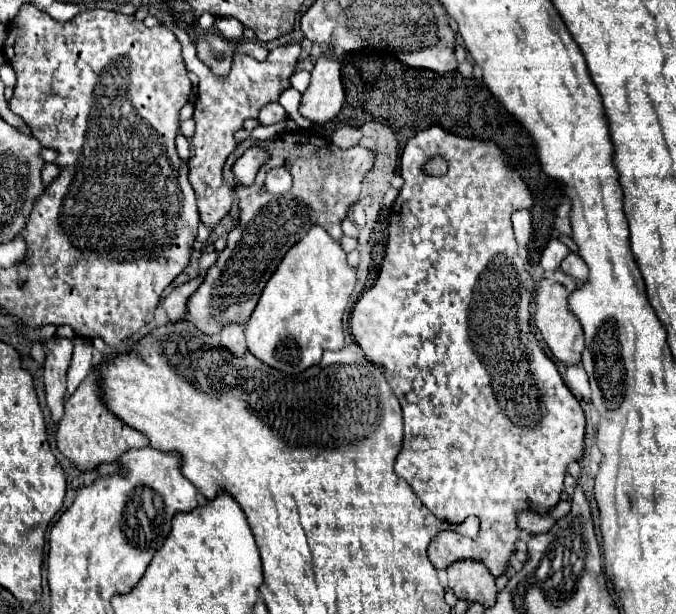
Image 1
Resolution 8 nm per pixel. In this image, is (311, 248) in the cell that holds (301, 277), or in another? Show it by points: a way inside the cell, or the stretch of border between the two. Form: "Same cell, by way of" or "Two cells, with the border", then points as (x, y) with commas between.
Same cell, by way of (302, 263)

